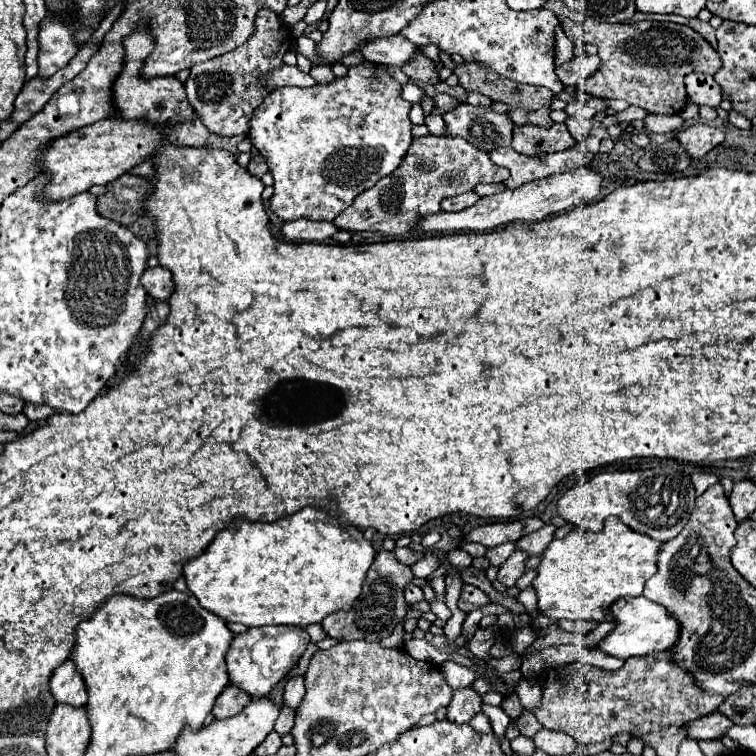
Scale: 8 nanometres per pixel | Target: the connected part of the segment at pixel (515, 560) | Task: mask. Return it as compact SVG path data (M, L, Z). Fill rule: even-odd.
M516 550L510 554L510 558L500 566L500 572L498 572L498 580L506 586L506 588L512 588L516 584L516 580L526 572L526 560L530 558L528 552L522 552L522 550Z

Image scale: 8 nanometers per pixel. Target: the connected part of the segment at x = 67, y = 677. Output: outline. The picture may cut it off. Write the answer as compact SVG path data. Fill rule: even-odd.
M66 660L60 664L50 680L50 690L56 702L60 704L70 704L70 706L86 706L88 702L88 692L84 678L80 676L76 664L72 660Z

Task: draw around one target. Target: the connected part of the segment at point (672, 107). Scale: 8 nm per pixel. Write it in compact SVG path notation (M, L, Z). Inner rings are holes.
M584 20L578 24L578 40L598 46L602 66L586 78L586 94L594 98L618 98L632 106L642 106L652 114L678 114L686 104L684 76L690 72L716 74L720 58L714 48L692 28L670 22L638 24L598 24Z

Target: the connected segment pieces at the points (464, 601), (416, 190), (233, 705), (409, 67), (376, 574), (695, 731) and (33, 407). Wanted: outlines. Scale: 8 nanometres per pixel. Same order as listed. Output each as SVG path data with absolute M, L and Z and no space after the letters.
M464 584L464 586L462 586L462 594L460 594L460 600L458 600L458 606L460 606L462 612L464 612L466 608L482 608L482 606L486 606L488 602L490 602L488 594L482 592L480 588L476 588L476 586L472 586L472 584Z
M426 136L412 142L404 162L388 176L382 178L372 190L366 190L352 202L344 214L338 214L334 224L348 232L384 232L390 236L408 236L422 214L440 210L440 200L474 190L478 184L496 184L508 178L508 170L494 164L490 156L462 138Z
M228 686L228 688L220 694L220 700L216 700L216 706L214 706L212 714L214 714L216 718L236 716L236 714L240 714L240 712L244 710L244 706L246 706L250 700L252 700L252 698L250 698L244 690L236 688L236 686Z
M418 52L416 58L402 68L402 72L408 78L420 80L424 84L438 84L440 82L440 76L438 76L438 70L436 70L436 62L426 58L422 52Z
M378 552L374 564L370 566L366 584L362 588L362 594L354 602L354 606L348 612L336 612L332 616L326 616L322 622L322 628L326 636L336 640L366 640L366 642L380 642L382 638L390 636L394 626L400 622L400 618L406 616L408 604L404 600L404 588L414 578L410 566L404 566L396 560L394 552Z
M712 712L704 718L698 718L696 722L690 722L686 730L688 730L688 738L694 738L694 740L718 740L726 736L726 732L732 726L734 726L732 720L728 720L724 714Z
M26 404L24 406L24 414L28 420L46 420L50 418L52 414L56 414L58 410L54 410L52 406L46 406L46 404Z

